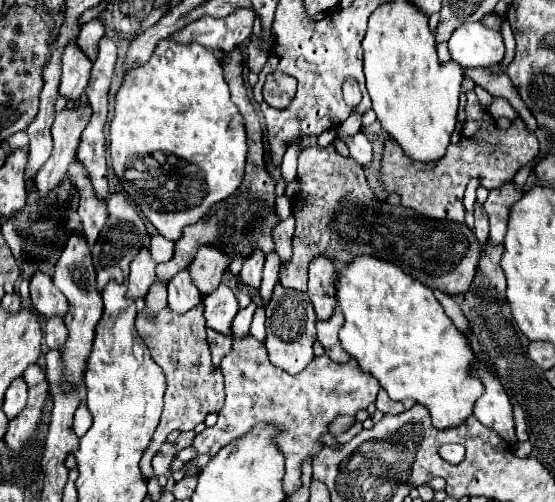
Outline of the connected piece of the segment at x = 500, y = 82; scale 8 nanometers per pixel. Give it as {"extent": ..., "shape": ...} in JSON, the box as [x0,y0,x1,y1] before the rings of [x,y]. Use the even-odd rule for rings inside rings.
{"extent":[465,68,537,132],"shape":[[[467,68],[467,70],[465,70],[465,76],[469,76],[475,84],[483,86],[489,94],[507,98],[507,100],[511,102],[511,106],[517,110],[519,118],[525,122],[525,126],[527,126],[531,132],[535,132],[535,130],[537,130],[537,122],[535,122],[533,114],[525,108],[523,100],[519,98],[519,94],[515,92],[515,88],[513,88],[511,80],[509,80],[505,74],[495,76],[495,74],[491,74],[491,72],[487,72],[487,68],[485,68],[485,70],[483,70],[483,68],[473,68],[473,70],[471,70],[471,68]]]}

